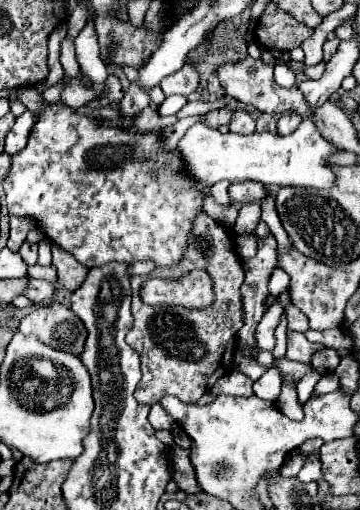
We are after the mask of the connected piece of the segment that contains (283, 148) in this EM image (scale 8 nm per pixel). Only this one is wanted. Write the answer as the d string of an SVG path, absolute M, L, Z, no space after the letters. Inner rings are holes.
M303 118L297 130L289 136L279 136L271 132L255 132L251 136L241 134L221 134L201 122L193 124L185 136L177 144L177 152L183 160L183 172L201 184L201 188L209 188L215 182L229 180L255 180L265 186L313 186L313 188L331 188L335 184L333 170L329 168L329 156L337 152L333 144L329 144L317 132L317 126L311 118ZM271 174L279 174L283 180L271 180Z

